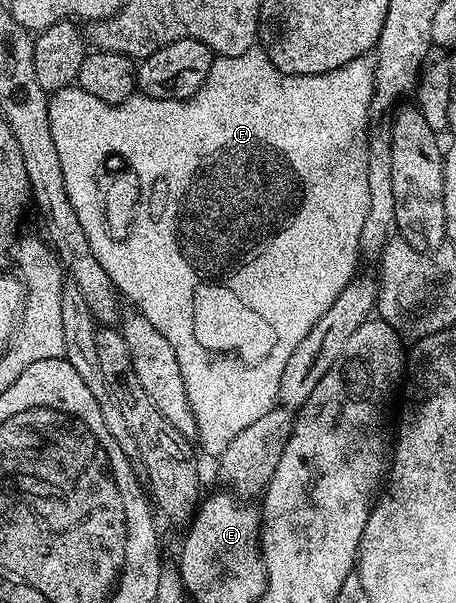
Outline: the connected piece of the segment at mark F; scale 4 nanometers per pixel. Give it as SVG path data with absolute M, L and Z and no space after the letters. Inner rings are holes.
M252 48L249 52L241 52L241 56L216 57L199 91L192 98L132 96L124 102L112 104L97 100L97 96L89 96L89 92L85 92L78 84L64 86L50 95L47 104L49 128L61 162L61 172L71 206L78 210L81 228L85 236L91 239L91 249L98 253L101 268L105 268L105 272L111 277L116 291L126 301L128 298L135 305L132 307L143 314L145 320L149 320L149 324L153 324L153 328L157 328L157 332L161 332L161 336L169 340L169 344L173 344L173 352L177 352L177 364L181 364L185 392L193 408L197 442L203 445L207 454L222 454L225 448L229 448L229 440L245 432L249 424L261 420L265 412L275 409L281 372L285 372L289 356L297 352L297 344L301 344L301 340L309 336L313 324L317 324L317 320L325 316L329 304L333 304L333 300L337 300L337 296L341 296L352 278L356 277L355 265L361 261L361 227L365 224L365 216L369 214L367 127L371 117L374 87L375 59L371 56L349 60L349 64L341 68L333 68L320 74L282 74L269 60L266 50ZM113 152L121 152L133 164L134 171L141 176L142 201L137 213L138 225L135 225L129 242L116 242L108 235L105 225L95 226L91 219L91 209L94 206L96 209L99 198L95 179L101 164Z

